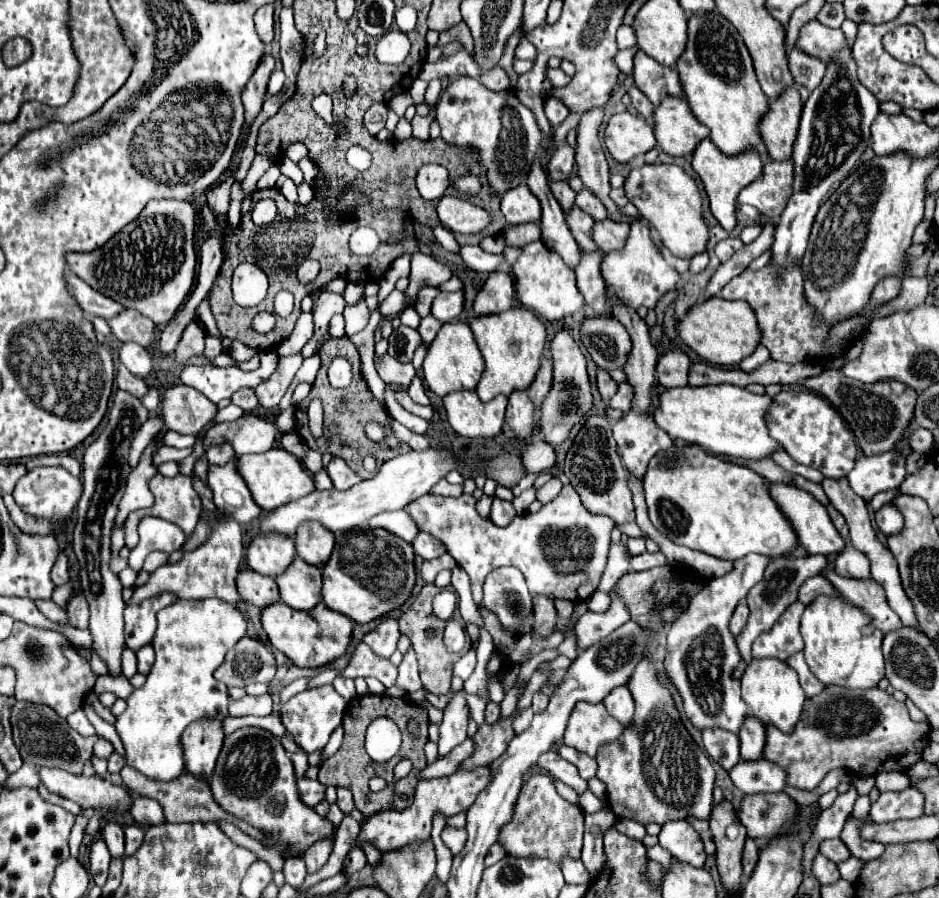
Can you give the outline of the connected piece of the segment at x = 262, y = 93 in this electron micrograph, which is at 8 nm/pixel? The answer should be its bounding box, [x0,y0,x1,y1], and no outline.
[243,52,273,132]

